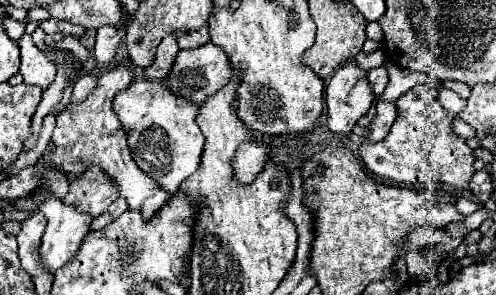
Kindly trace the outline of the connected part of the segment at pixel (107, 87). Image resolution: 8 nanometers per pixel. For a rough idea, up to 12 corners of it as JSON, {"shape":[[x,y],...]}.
{"shape":[[101,73],[85,101],[59,113],[51,161],[73,177],[93,165],[129,209],[151,219],[171,199],[131,159],[111,109],[133,81]]}

